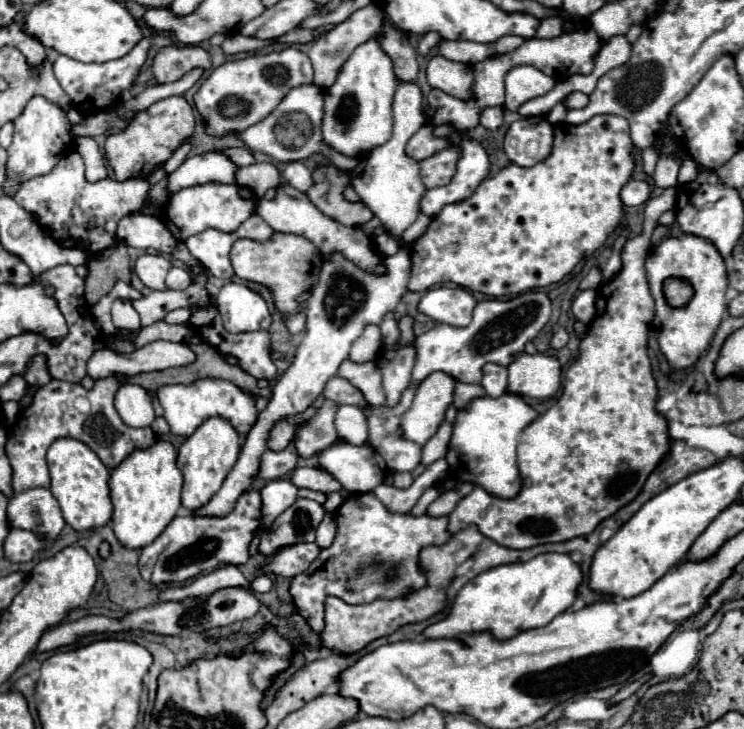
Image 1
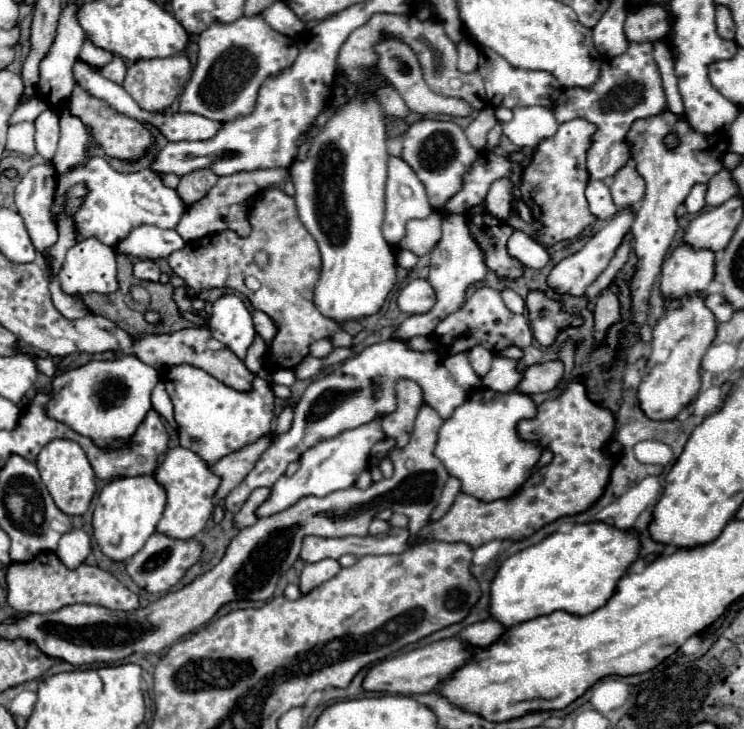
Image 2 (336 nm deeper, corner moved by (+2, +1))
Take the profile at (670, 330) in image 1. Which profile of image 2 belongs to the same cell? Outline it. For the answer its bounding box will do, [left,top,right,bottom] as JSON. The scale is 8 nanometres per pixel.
[638,295,716,421]

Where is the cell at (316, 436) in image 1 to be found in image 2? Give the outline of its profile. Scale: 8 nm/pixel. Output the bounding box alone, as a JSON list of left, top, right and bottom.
[224,339,466,513]

